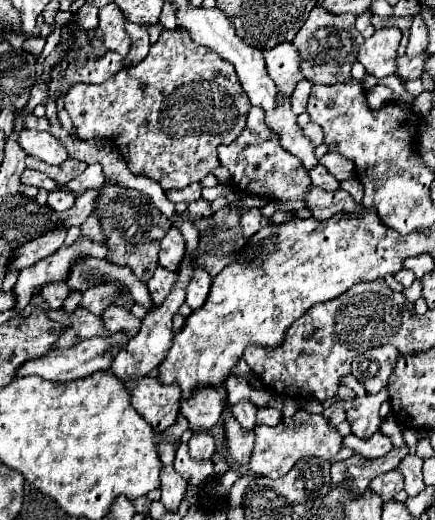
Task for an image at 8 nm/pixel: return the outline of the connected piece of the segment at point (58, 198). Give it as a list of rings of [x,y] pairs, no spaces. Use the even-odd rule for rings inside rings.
[[[61,189],[61,191],[51,191],[49,193],[49,207],[53,209],[53,211],[67,211],[67,209],[71,209],[73,207],[73,203],[75,203],[75,193],[71,193],[71,191],[67,191],[67,189]]]

